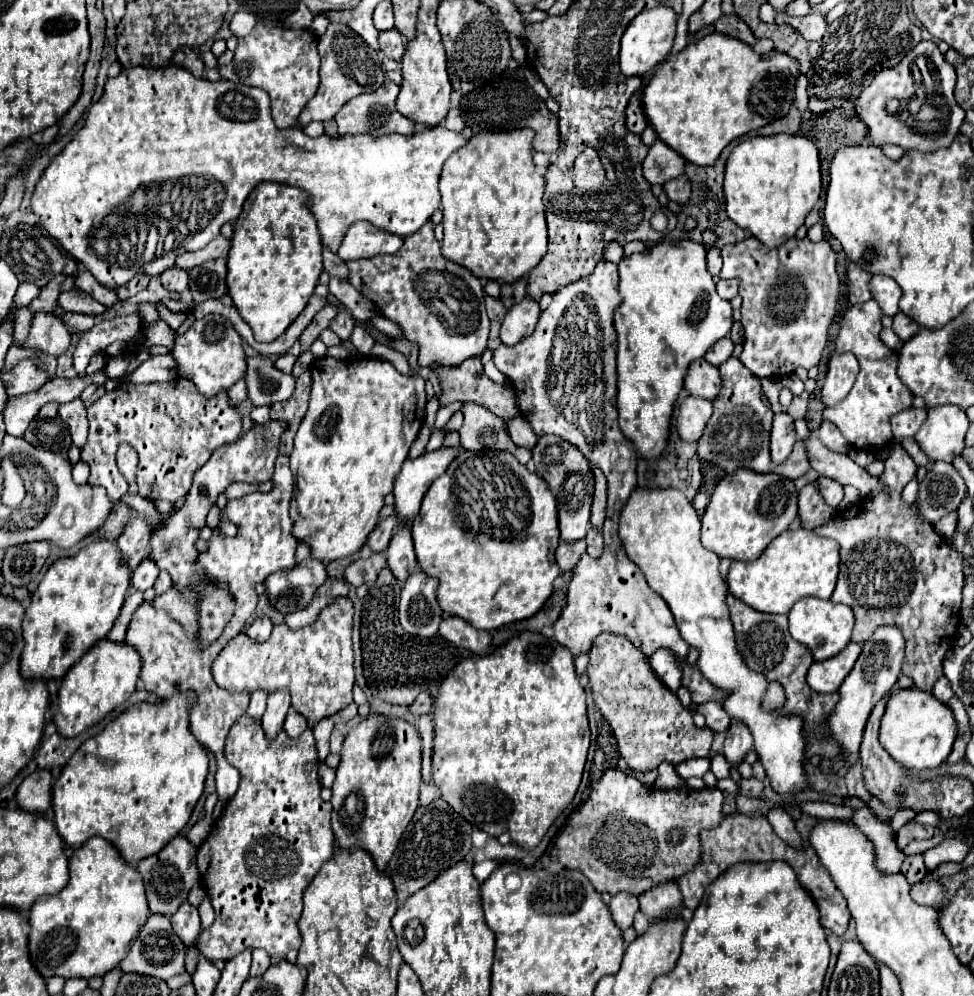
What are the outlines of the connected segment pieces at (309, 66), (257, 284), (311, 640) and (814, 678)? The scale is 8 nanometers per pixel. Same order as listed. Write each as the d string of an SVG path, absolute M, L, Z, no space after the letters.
M258 22L248 36L238 38L234 60L220 68L220 76L236 84L258 86L268 92L272 102L272 118L278 128L298 124L298 116L320 84L320 56L316 36L310 30L286 30L268 22Z
M262 182L252 190L252 194L244 202L244 210L234 226L232 248L228 254L228 294L232 296L234 306L238 308L244 322L252 328L256 342L272 342L278 338L306 308L308 298L312 296L318 278L324 270L322 266L322 238L318 234L316 218L310 210L312 198L304 194L304 190Z
M340 596L318 614L316 622L304 628L292 630L286 624L274 626L272 638L268 638L264 644L254 642L242 632L232 638L232 642L216 658L212 666L216 684L230 692L248 694L256 690L288 690L292 696L292 708L308 720L310 728L314 728L320 720L336 714L352 702L352 618L352 600L348 596Z
M850 642L840 654L832 656L828 660L822 660L822 662L814 662L810 666L810 672L808 672L810 688L814 692L822 692L822 694L836 692L840 688L842 680L852 670L860 650L862 650L862 644Z

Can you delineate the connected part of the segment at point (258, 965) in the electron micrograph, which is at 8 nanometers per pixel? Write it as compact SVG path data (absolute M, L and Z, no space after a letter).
M254 950L250 976L262 976L268 970L268 966L270 966L270 956L264 954L264 950Z

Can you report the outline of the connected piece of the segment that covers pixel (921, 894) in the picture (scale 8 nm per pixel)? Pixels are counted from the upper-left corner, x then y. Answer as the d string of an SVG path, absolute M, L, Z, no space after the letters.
M942 880L912 886L912 900L918 902L918 904L928 904L932 908L944 906L944 894L946 894L946 888L944 888Z

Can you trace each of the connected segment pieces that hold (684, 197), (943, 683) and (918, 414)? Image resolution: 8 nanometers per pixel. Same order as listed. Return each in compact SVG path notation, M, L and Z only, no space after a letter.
M682 174L682 176L678 176L678 178L668 180L668 182L664 184L664 190L666 190L666 194L668 194L670 200L674 200L674 202L682 202L682 204L684 204L684 202L688 202L688 198L690 198L692 184L690 184L688 176Z
M942 676L942 678L938 678L938 680L936 680L936 684L934 684L934 688L932 688L932 694L934 694L940 702L948 704L948 700L954 696L954 692L952 692L950 682L948 682L948 678L946 678L946 676Z
M908 408L902 410L900 414L892 416L892 430L894 430L894 440L902 442L904 438L914 438L920 426L926 420L926 410L924 408Z

